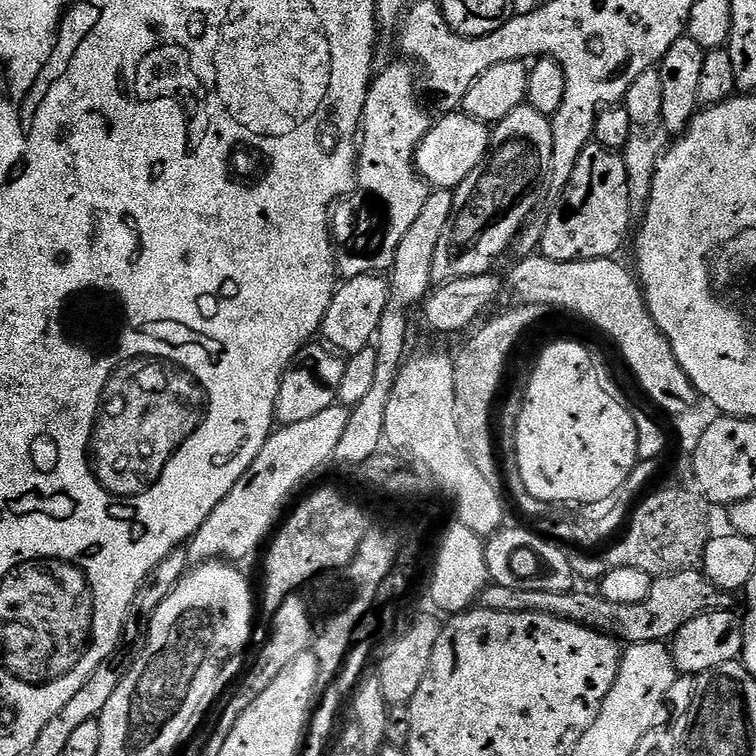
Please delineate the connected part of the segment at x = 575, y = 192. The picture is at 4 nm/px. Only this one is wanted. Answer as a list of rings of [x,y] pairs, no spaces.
[[[595,142],[587,144],[559,200],[560,205],[548,212],[539,255],[558,262],[606,260],[617,255],[616,251],[628,236],[628,227],[634,224],[630,214],[626,166],[619,151]]]

